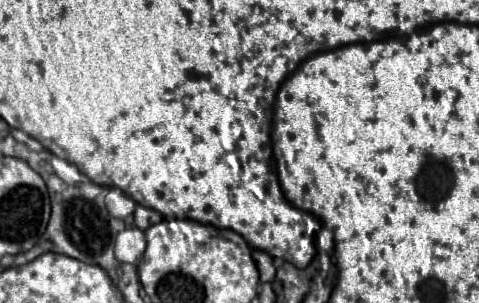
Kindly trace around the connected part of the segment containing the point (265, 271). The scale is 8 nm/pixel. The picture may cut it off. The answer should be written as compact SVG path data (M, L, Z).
M252 251L252 257L254 257L254 261L256 261L256 265L258 265L258 271L260 271L260 281L264 283L264 281L272 281L274 279L274 273L276 273L276 269L274 269L274 263L272 263L272 257L268 255L268 253L264 253L264 251Z

